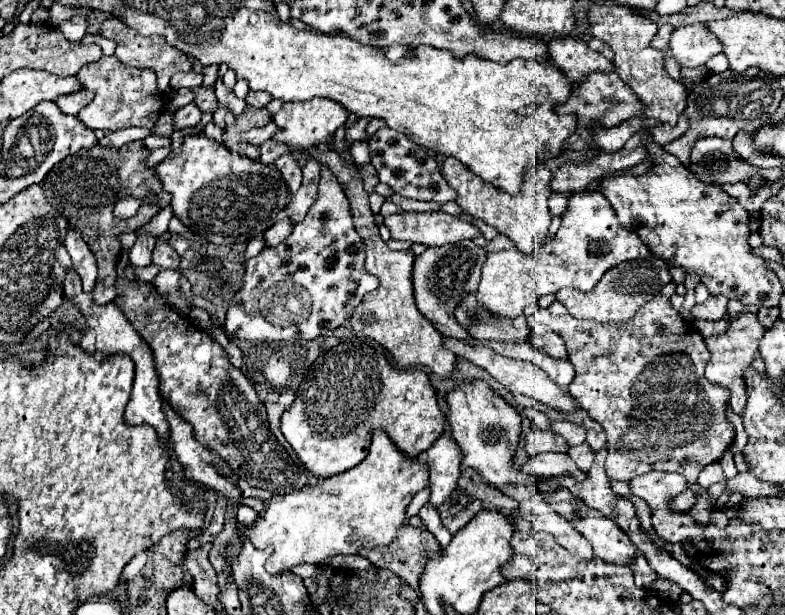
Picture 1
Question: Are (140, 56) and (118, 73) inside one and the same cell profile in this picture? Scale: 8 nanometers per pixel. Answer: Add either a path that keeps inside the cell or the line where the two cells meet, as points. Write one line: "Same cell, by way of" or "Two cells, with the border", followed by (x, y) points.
Two cells, with the border (114, 55), (118, 60), (120, 60), (120, 62), (123, 62), (126, 66), (153, 70), (157, 76), (157, 87), (159, 88), (159, 91), (167, 94)

